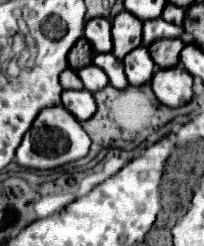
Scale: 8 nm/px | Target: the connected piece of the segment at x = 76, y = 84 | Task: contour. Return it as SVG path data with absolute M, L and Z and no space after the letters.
M66 68L62 74L60 74L60 84L62 84L62 88L66 90L66 88L70 88L70 90L82 90L84 86L82 86L82 80L78 78L78 74L74 72L74 70L70 70L70 68Z

